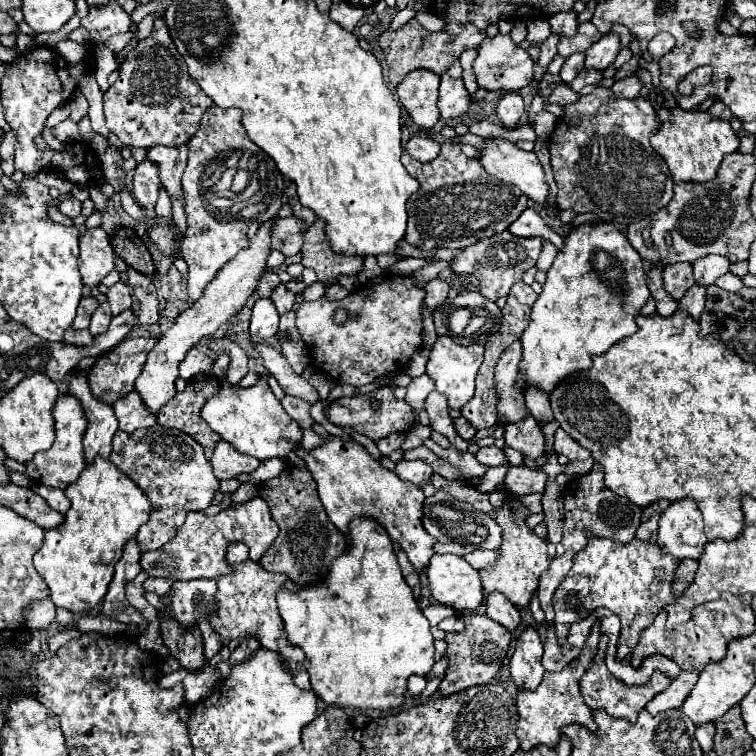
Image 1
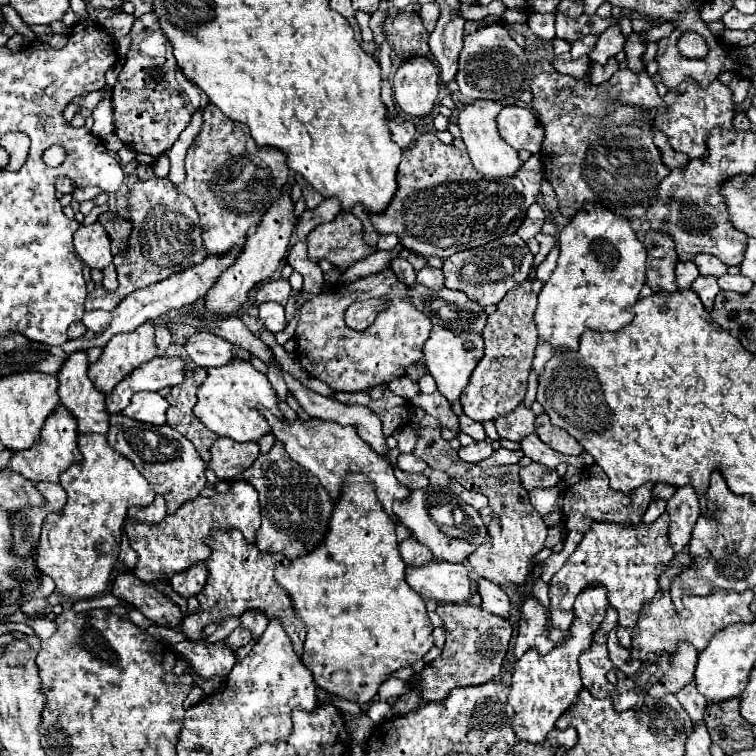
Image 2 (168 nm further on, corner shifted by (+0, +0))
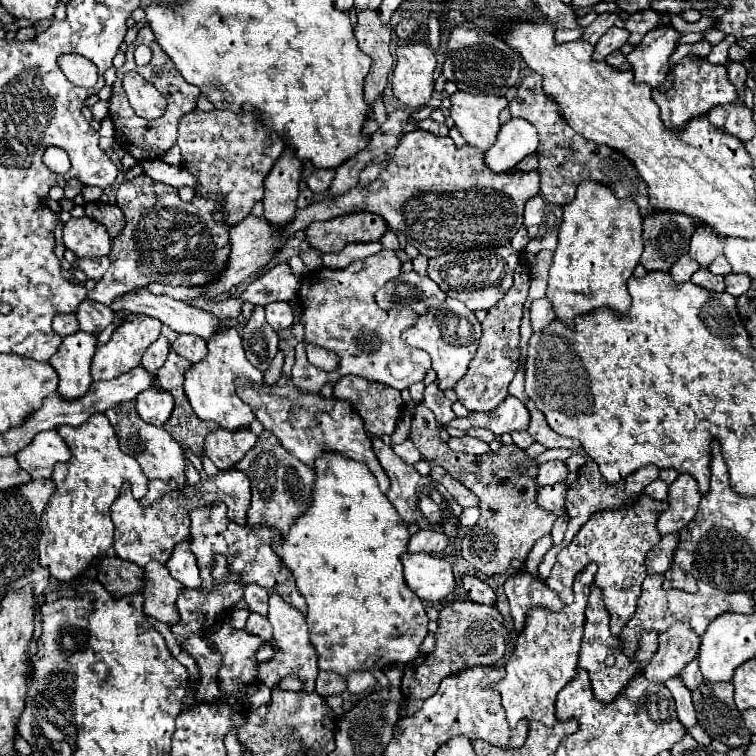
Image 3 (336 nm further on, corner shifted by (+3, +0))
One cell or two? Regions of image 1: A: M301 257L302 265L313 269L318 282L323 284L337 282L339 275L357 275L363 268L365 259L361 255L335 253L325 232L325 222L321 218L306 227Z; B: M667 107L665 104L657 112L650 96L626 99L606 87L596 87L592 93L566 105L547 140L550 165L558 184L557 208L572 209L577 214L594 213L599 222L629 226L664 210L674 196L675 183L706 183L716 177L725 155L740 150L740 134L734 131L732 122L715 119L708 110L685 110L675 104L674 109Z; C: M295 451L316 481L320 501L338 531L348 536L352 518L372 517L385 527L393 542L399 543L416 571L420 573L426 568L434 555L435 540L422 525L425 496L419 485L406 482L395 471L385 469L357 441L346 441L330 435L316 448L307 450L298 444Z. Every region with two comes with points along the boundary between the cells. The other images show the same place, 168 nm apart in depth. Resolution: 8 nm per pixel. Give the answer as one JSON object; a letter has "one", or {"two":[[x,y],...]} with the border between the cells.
{"A":"one","B":{"two":[[657,112],[658,125],[649,137],[649,142],[662,157],[675,182]]},"C":"one"}

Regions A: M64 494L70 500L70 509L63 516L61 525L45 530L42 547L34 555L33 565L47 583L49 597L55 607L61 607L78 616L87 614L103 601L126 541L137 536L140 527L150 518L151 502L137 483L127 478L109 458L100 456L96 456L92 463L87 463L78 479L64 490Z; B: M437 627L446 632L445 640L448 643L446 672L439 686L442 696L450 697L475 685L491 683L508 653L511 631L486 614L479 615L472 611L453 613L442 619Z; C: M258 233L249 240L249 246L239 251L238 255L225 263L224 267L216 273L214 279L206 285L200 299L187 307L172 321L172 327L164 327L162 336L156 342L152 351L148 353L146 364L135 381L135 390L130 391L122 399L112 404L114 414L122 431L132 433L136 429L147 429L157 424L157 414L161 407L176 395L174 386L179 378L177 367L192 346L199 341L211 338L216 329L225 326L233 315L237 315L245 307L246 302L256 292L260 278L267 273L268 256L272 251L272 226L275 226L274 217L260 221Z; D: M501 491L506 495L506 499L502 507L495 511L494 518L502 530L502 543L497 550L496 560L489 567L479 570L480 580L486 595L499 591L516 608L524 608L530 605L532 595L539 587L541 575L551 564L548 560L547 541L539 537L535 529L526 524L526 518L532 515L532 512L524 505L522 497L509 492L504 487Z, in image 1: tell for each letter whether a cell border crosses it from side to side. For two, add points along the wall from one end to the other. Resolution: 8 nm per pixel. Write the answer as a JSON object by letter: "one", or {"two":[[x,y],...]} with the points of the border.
{"A":"one","B":{"two":[[460,613],[460,618],[464,625],[463,629],[446,632]]},"C":{"two":[[135,389],[143,402],[155,413]]},"D":"one"}

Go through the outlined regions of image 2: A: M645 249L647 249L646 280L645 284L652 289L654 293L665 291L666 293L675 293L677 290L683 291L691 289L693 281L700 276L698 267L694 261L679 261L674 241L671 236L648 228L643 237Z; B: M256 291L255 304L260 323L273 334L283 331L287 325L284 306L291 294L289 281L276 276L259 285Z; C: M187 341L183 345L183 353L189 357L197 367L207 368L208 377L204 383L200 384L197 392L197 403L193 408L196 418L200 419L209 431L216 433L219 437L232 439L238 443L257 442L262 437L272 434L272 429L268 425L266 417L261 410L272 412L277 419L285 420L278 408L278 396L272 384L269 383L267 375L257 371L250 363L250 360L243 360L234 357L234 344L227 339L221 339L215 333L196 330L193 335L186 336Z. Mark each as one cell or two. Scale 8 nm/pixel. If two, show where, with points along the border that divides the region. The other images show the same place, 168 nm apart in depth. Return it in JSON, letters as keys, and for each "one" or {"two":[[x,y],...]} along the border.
{"A":{"two":[[678,260],[674,267],[675,285],[678,289]]},"B":{"two":[[256,305],[262,301],[272,300],[283,306]]},"C":{"two":[[235,358],[232,358],[225,364],[207,368]]}}

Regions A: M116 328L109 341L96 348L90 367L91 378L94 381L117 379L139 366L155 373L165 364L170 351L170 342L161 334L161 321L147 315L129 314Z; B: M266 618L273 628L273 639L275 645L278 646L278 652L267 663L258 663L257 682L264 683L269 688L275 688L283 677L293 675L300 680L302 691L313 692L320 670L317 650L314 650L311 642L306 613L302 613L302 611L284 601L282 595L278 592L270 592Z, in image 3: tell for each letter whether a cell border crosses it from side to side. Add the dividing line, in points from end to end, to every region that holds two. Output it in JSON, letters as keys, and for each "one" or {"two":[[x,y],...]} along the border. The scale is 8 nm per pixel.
{"A":{"two":[[162,334],[144,352],[139,361],[140,365]]},"B":"one"}

